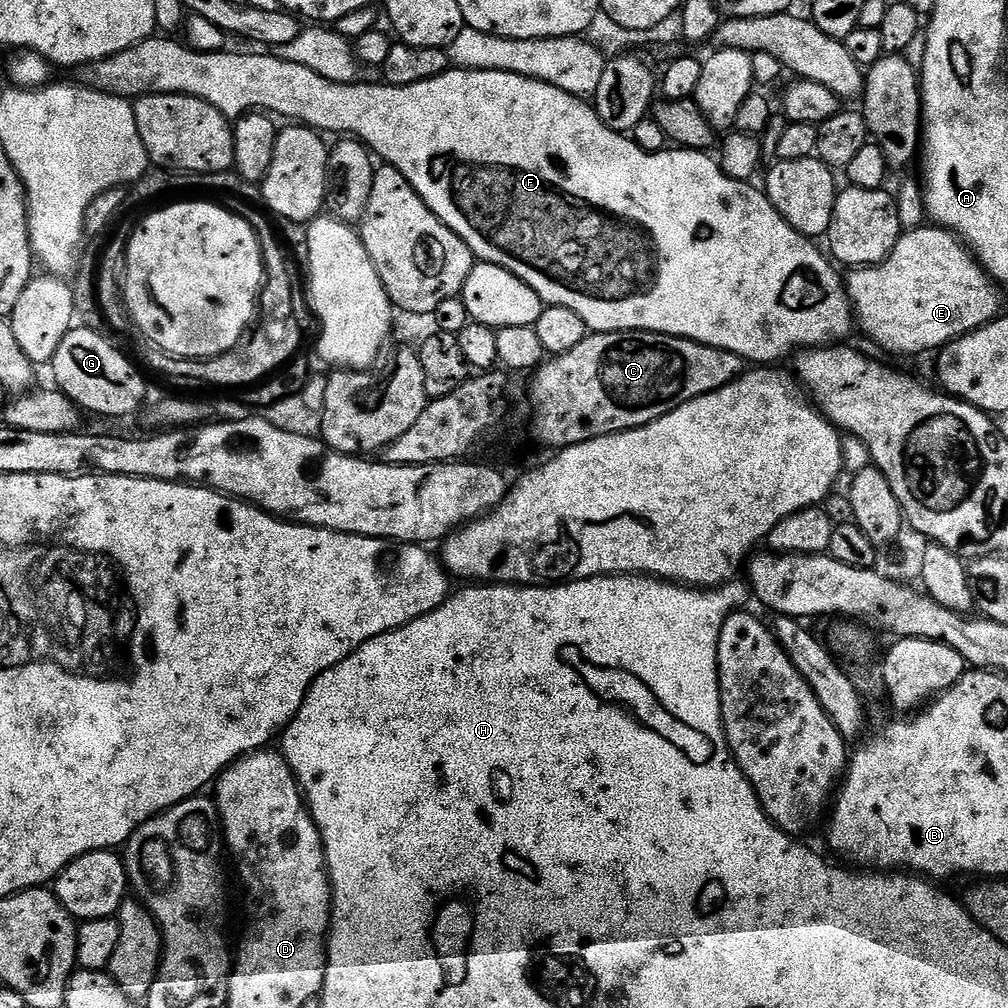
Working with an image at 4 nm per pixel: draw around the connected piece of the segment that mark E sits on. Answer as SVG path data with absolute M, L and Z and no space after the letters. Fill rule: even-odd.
M919 226L905 231L898 238L898 242L891 254L880 264L873 264L871 268L853 268L847 275L846 291L848 293L848 301L852 303L854 320L858 325L859 331L861 328L882 351L893 352L896 356L916 356L919 352L930 351L931 348L939 350L944 345L949 344L950 341L959 338L959 336L965 336L967 332L972 332L976 328L981 328L984 324L989 324L991 320L996 319L998 313L1001 311L1000 296L996 293L998 288L992 277L984 271L980 261L972 255L961 237L957 236L955 232L949 232L947 228L939 226Z

